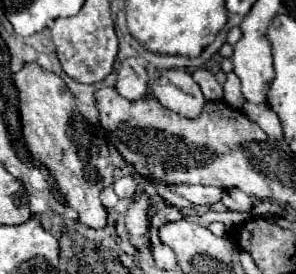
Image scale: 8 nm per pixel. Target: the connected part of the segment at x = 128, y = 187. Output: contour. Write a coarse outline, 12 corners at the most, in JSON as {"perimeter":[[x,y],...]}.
{"perimeter":[[132,177],[114,181],[120,199],[132,199],[136,183]]}

